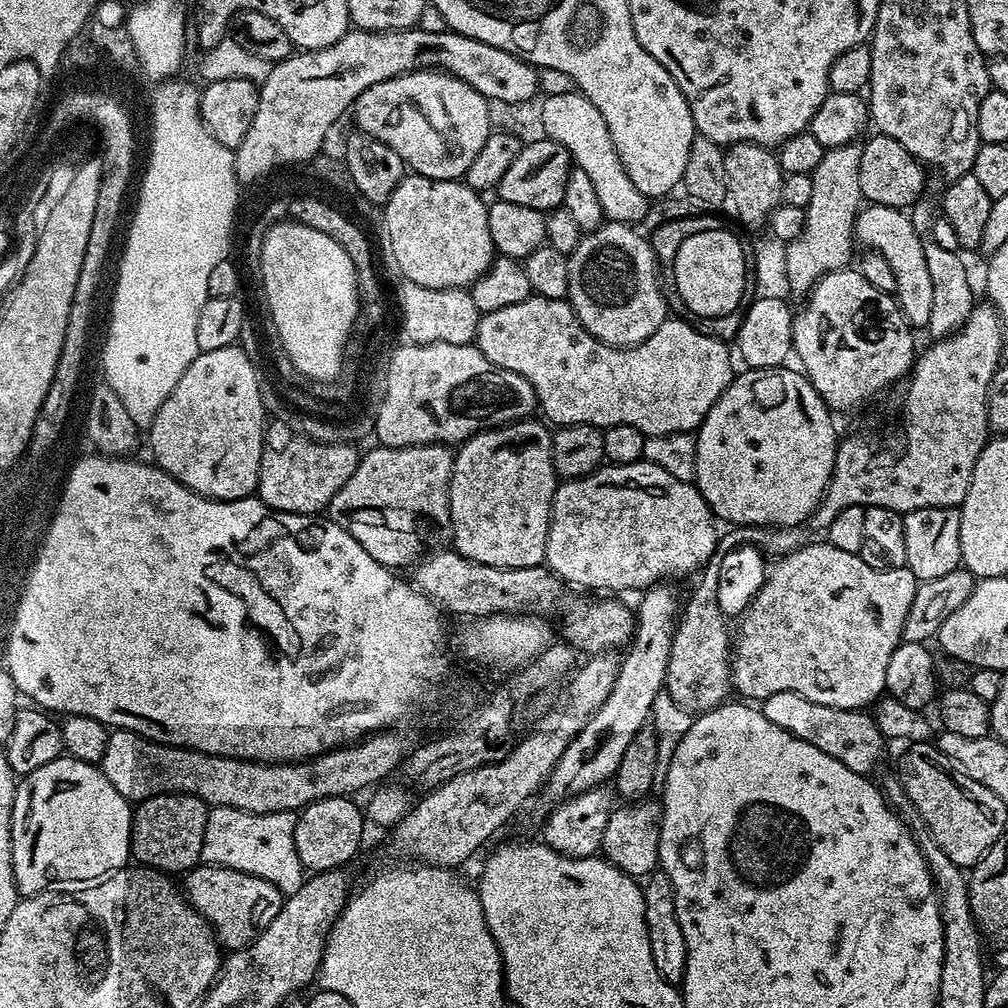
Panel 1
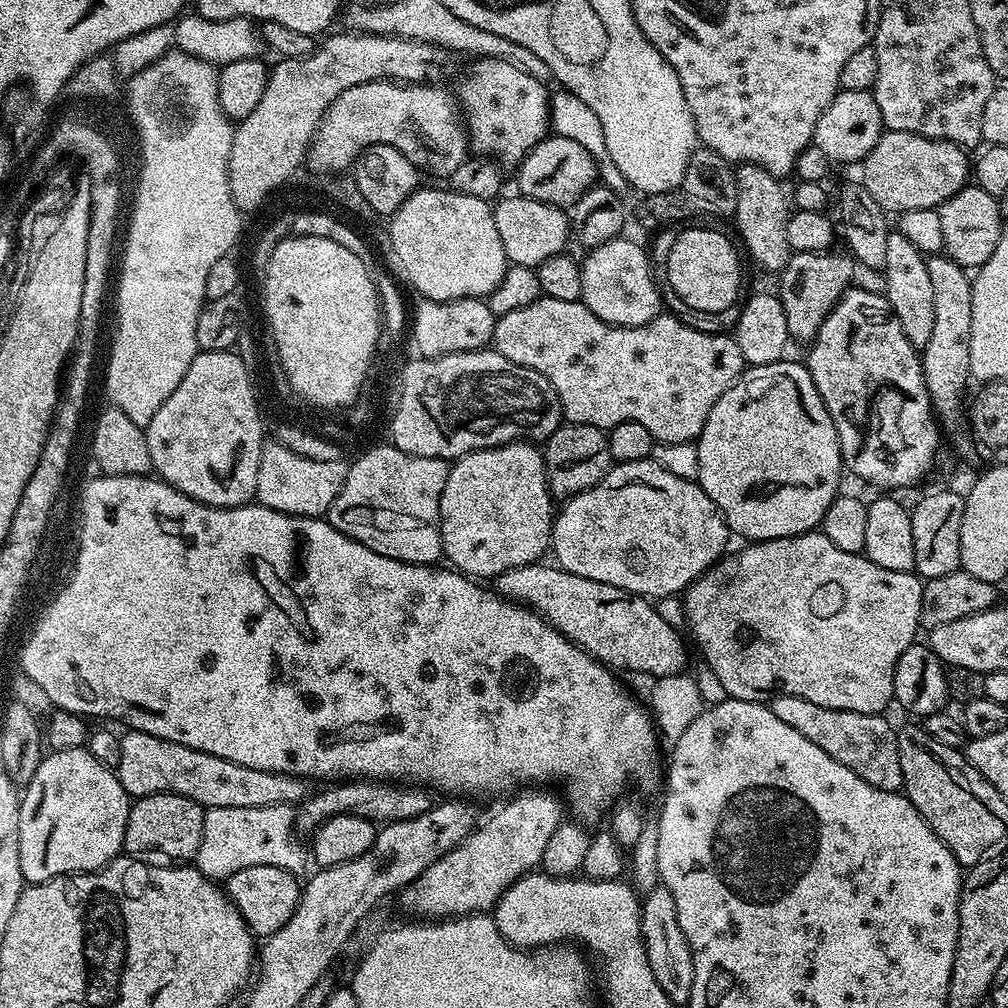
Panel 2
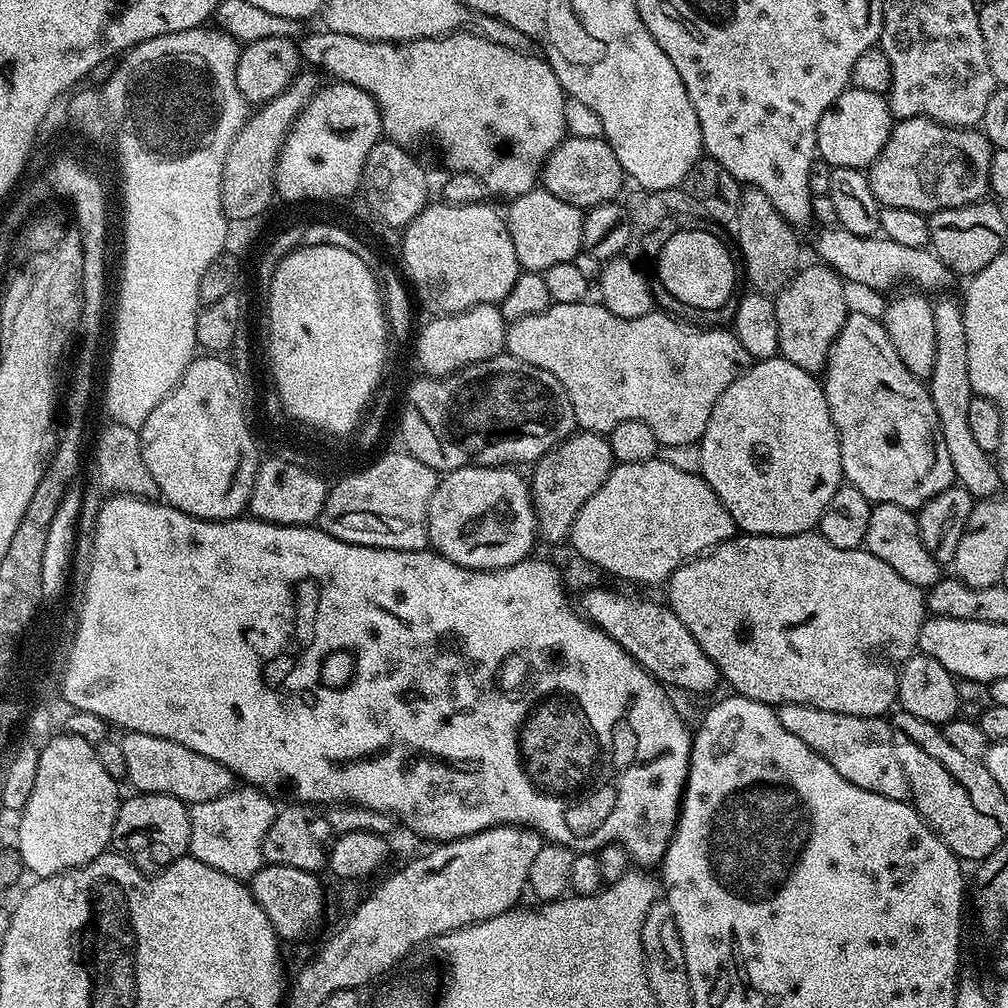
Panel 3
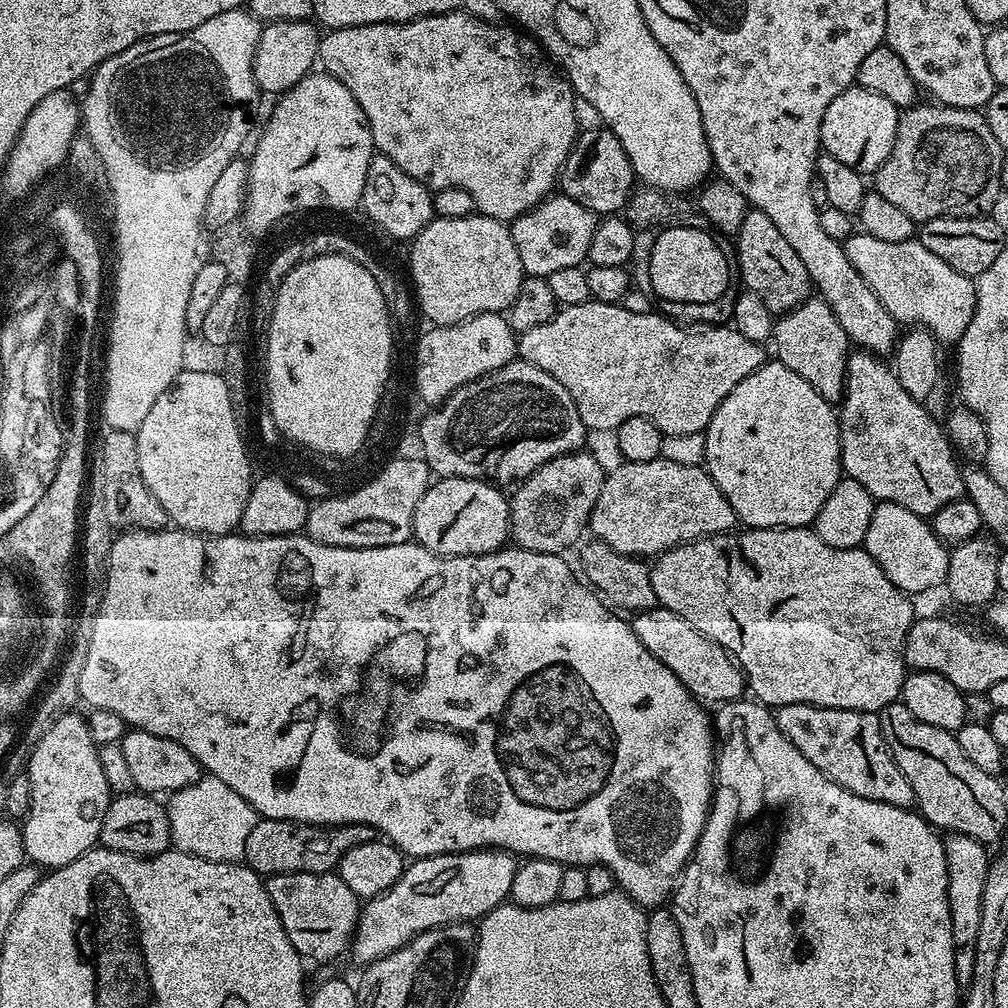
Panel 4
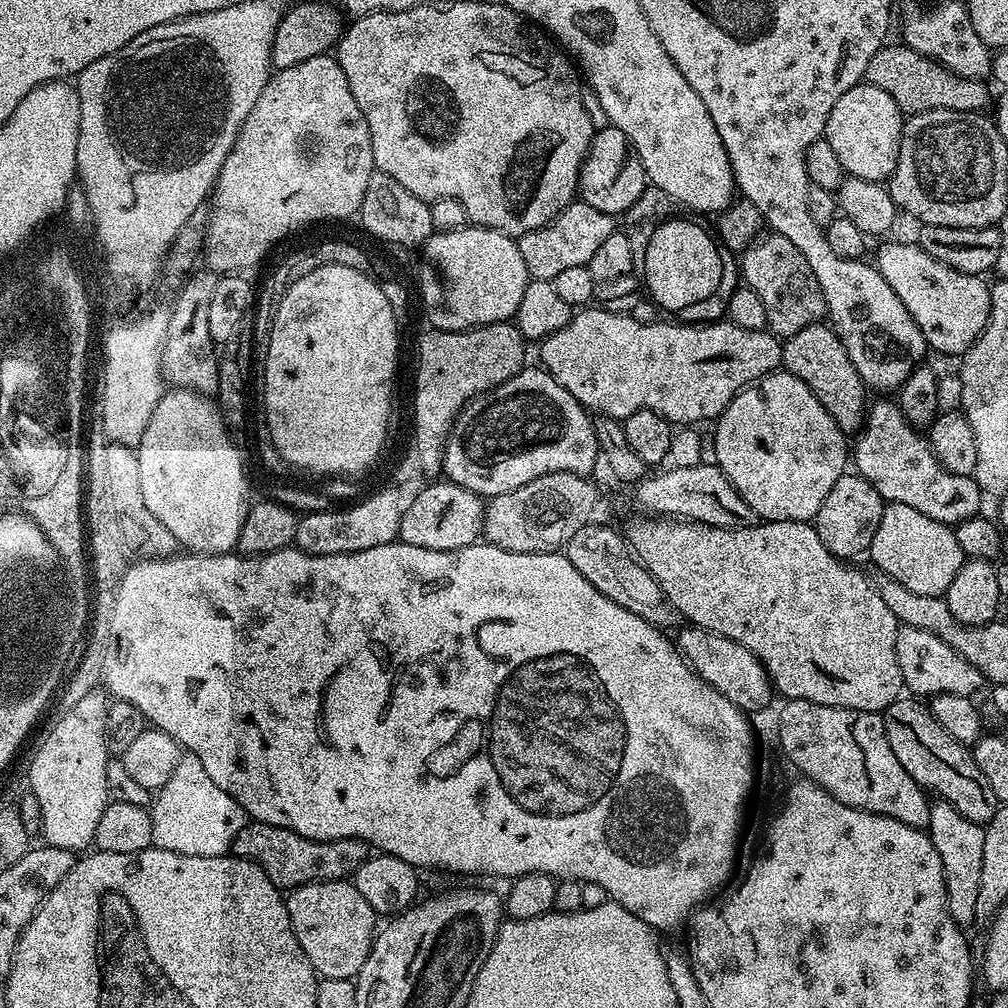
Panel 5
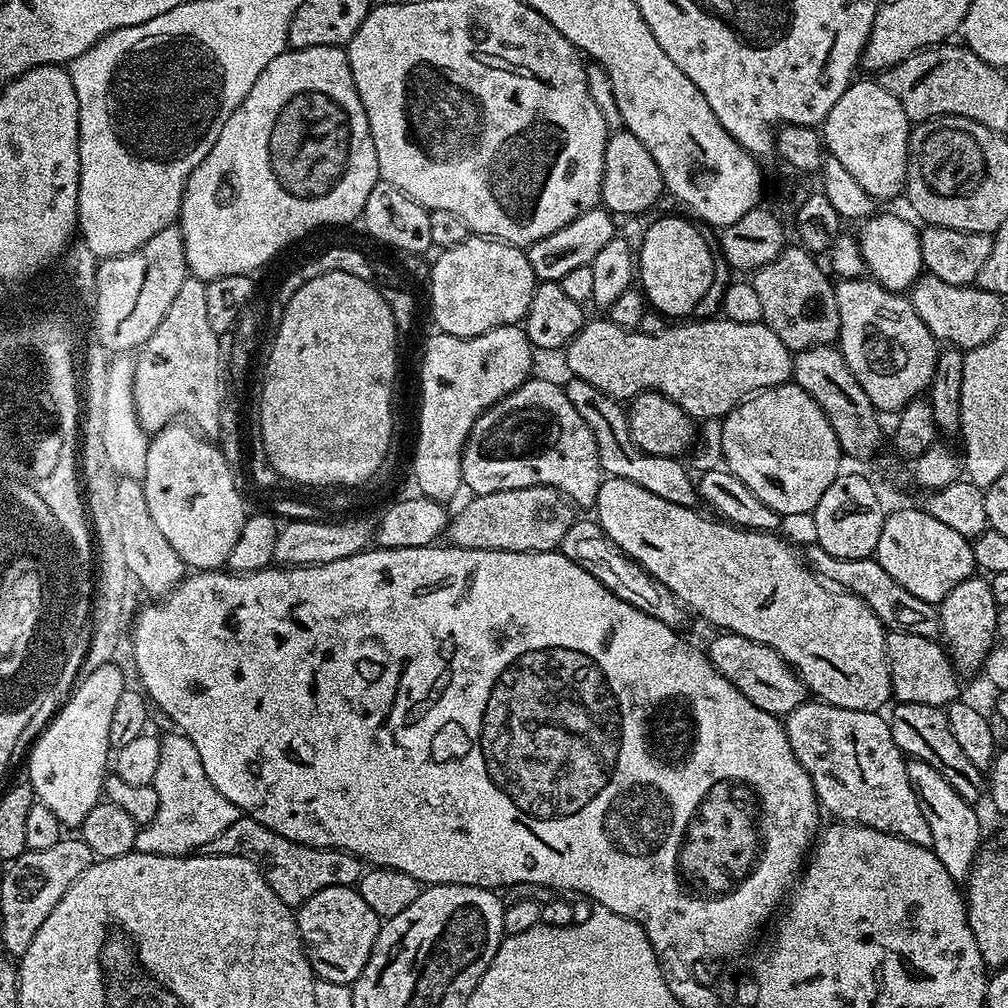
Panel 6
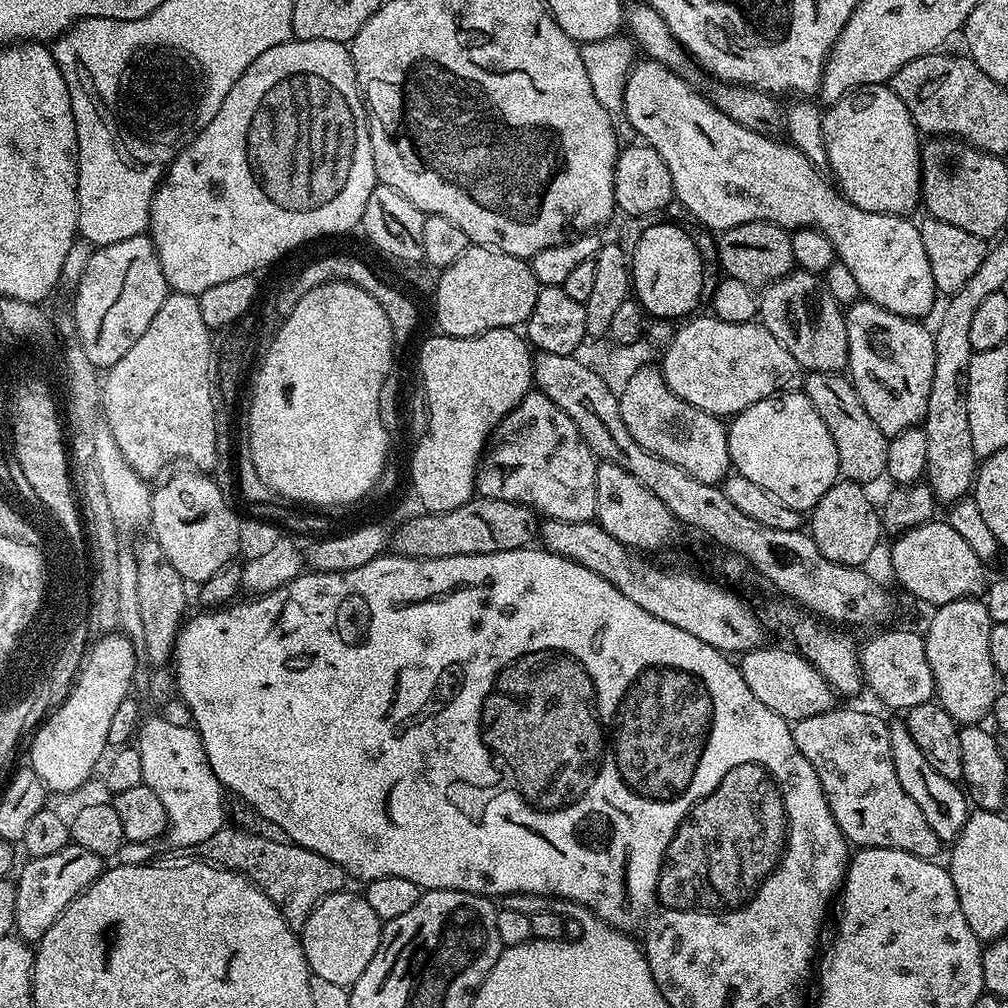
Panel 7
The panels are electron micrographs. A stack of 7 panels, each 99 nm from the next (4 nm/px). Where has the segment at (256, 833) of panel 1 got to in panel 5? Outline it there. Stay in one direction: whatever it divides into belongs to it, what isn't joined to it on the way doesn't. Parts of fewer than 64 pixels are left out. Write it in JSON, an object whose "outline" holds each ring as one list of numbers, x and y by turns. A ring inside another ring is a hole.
{"outline":[[193,752,181,755,170,778,155,793,150,811,152,847,198,858,229,855,238,830,246,823,244,808,211,780]]}

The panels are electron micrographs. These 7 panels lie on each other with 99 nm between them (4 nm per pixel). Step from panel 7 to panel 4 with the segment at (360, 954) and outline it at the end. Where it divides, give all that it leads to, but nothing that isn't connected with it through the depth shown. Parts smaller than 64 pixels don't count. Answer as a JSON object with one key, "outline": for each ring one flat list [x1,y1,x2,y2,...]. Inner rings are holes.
{"outline":[[335,871,331,872,295,872,294,874,278,874,267,877,270,902,274,902,274,910,278,910,282,926,296,947,301,957,312,960,336,960,340,955,349,951,352,936,356,933,356,924,360,921,362,901,360,897,342,882]]}

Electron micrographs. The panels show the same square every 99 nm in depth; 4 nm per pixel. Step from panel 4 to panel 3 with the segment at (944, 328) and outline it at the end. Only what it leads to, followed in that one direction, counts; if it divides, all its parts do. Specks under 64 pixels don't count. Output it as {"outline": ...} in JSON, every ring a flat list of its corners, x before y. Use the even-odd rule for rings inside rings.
{"outline":[[824,226,816,236,816,252,819,263,833,268,849,285,861,284,864,288,877,288,884,292,905,280,905,285,925,294,943,293,954,281,954,273,927,248,907,248,898,242,879,235,859,236,839,226]]}

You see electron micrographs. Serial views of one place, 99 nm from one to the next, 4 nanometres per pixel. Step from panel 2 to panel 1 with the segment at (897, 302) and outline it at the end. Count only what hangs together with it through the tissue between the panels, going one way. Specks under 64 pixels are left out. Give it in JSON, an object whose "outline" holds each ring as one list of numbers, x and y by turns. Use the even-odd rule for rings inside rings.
{"outline":[[868,204,856,214,854,236,865,244,865,249,878,252,894,270,896,291,894,293,904,319,909,325,927,325,934,303,934,286,930,282,930,270,926,267,925,241,914,230,911,215,905,209,891,208,881,204]]}

